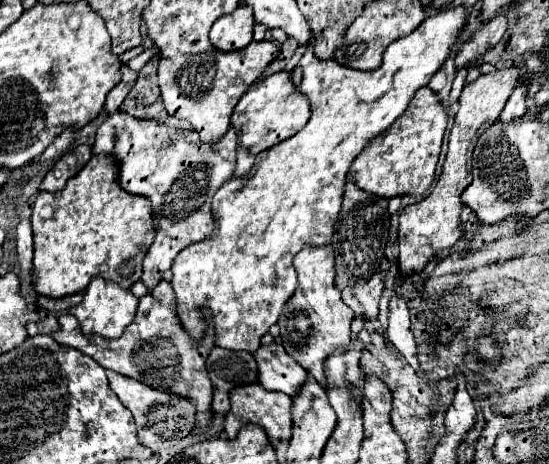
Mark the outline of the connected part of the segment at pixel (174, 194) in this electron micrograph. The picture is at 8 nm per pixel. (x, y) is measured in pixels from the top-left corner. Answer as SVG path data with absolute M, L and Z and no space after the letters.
M127 64L121 66L123 80L107 94L105 110L109 112L103 126L97 130L93 154L111 154L119 158L119 182L121 186L139 196L147 196L153 204L155 218L155 242L149 248L143 260L143 276L141 282L153 290L161 274L171 268L175 256L187 246L199 240L205 240L213 228L215 220L211 214L211 198L213 194L227 182L235 172L235 154L237 154L237 134L231 128L221 142L203 144L199 134L193 130L177 130L165 124L137 120L133 116L125 116L119 110L121 102L127 98L131 86L135 84L137 72L133 72Z

